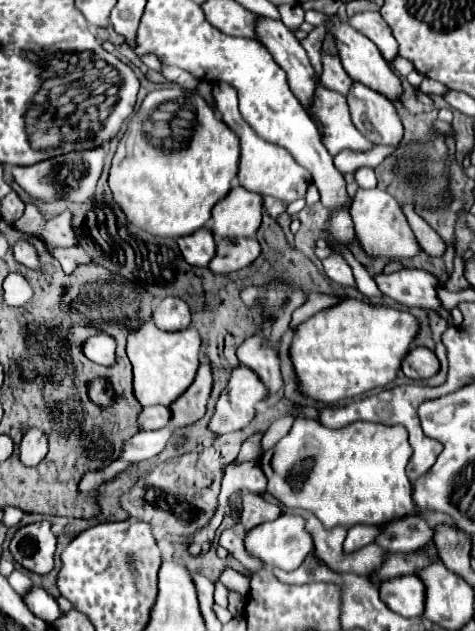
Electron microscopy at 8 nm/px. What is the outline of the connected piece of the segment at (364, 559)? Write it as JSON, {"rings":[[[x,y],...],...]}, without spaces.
{"rings":[[[292,512],[304,516],[304,520],[308,522],[308,532],[312,532],[312,538],[316,538],[316,560],[320,560],[332,572],[368,576],[368,572],[376,568],[376,564],[380,564],[380,556],[384,556],[384,550],[380,546],[368,544],[356,552],[346,554],[343,550],[343,542],[347,535],[345,528],[328,530],[320,522],[316,522],[310,512]]]}

